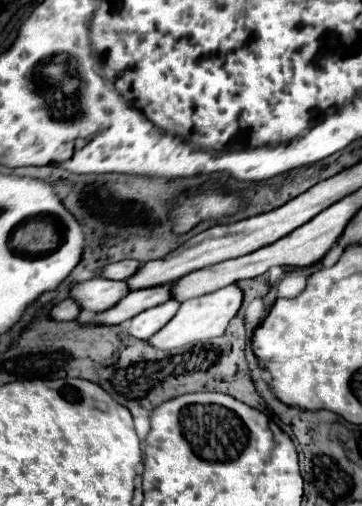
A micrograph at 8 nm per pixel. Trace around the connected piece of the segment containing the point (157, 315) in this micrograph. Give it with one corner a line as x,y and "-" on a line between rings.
174,299
150,307
126,321
124,329
128,331
128,335
146,341
150,339
150,335
154,335
154,331
158,331
158,327
162,327
162,323
166,323
166,319
170,319
170,315
174,315
174,311
178,311
178,307
180,303
174,303

